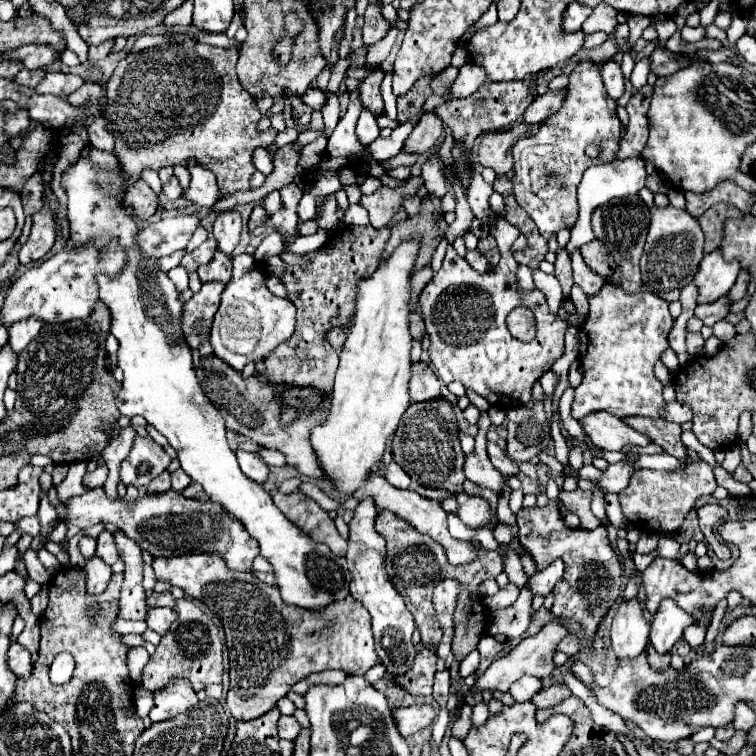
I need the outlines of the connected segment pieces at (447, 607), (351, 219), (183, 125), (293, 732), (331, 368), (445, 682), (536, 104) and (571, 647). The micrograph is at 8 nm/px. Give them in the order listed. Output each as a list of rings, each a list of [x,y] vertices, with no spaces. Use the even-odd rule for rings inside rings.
[[[444,579],[436,589],[434,589],[434,609],[438,613],[442,631],[444,631],[444,645],[442,645],[442,659],[448,659],[450,655],[450,645],[454,637],[454,609],[460,593],[460,583],[456,579]]]
[[[350,205],[348,213],[344,215],[346,225],[368,225],[368,213],[360,205]]]
[[[204,43],[152,47],[140,53],[128,53],[124,59],[120,59],[104,87],[104,93],[108,95],[108,107],[104,107],[102,117],[108,123],[108,131],[114,135],[114,155],[120,163],[120,173],[126,181],[126,187],[140,179],[144,169],[160,171],[162,167],[174,165],[186,167],[188,161],[194,159],[216,175],[224,195],[250,189],[248,179],[256,171],[252,165],[252,151],[260,145],[272,145],[276,131],[256,129],[260,111],[256,107],[256,99],[248,95],[248,91],[244,91],[236,79],[236,61],[236,49],[220,49]]]
[[[286,715],[280,717],[280,721],[278,721],[278,735],[282,739],[290,739],[292,741],[298,735],[298,731],[300,731],[300,725],[296,723],[294,717],[286,717]]]
[[[400,209],[396,217],[382,229],[374,227],[342,227],[332,231],[332,251],[328,255],[318,255],[312,263],[302,263],[294,253],[282,253],[280,257],[288,263],[286,272],[278,277],[288,285],[288,297],[296,305],[296,331],[282,343],[272,355],[264,359],[266,379],[278,387],[276,397],[282,397],[282,385],[286,387],[312,387],[320,395],[328,395],[334,383],[334,373],[338,367],[338,353],[330,347],[324,333],[332,327],[348,325],[354,315],[356,283],[376,271],[380,255],[384,251],[386,239],[390,237],[392,225],[406,219],[406,211]]]
[[[444,669],[444,671],[438,671],[438,673],[436,673],[432,697],[438,701],[440,707],[446,707],[448,695],[450,695],[450,673],[448,673],[448,669]]]
[[[548,91],[544,95],[538,95],[532,101],[532,105],[524,111],[524,123],[528,125],[542,123],[546,117],[550,117],[560,109],[562,99],[564,99],[564,91]]]
[[[572,635],[564,637],[564,639],[558,643],[558,651],[566,653],[566,655],[570,655],[570,657],[574,657],[578,649],[580,649],[580,641],[578,641],[576,637],[572,637]]]

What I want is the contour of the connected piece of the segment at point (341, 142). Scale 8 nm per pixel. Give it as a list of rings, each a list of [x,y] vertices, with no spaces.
[[[350,93],[350,105],[346,115],[340,119],[340,123],[336,125],[334,133],[328,139],[328,155],[332,157],[360,157],[364,151],[364,145],[358,141],[354,127],[358,121],[358,115],[362,111],[362,105],[358,101],[358,93]]]

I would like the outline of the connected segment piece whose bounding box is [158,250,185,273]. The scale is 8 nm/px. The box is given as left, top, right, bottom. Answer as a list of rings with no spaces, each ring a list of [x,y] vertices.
[[[176,251],[171,256],[162,257],[158,260],[161,271],[167,273],[170,269],[177,267],[180,264],[185,251]]]

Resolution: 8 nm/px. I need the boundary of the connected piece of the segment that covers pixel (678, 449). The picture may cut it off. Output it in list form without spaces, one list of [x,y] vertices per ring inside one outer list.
[[[626,417],[624,423],[628,423],[632,429],[644,433],[650,437],[652,443],[666,449],[666,453],[674,455],[676,459],[686,459],[688,449],[680,441],[680,425],[660,419],[644,419],[644,417]]]

